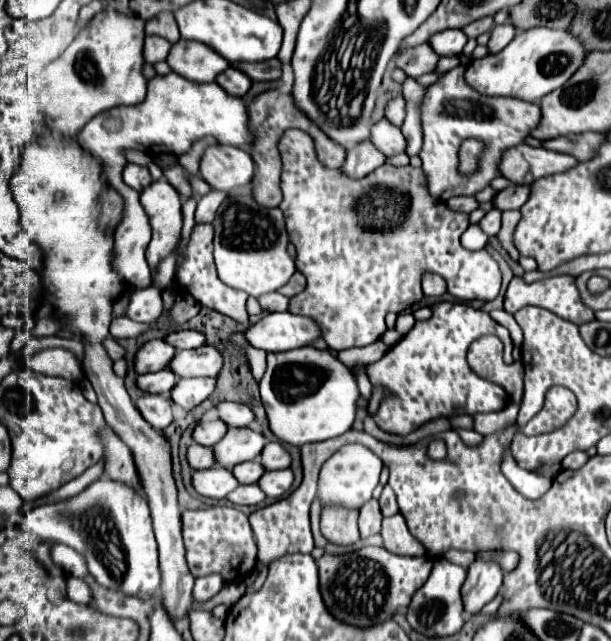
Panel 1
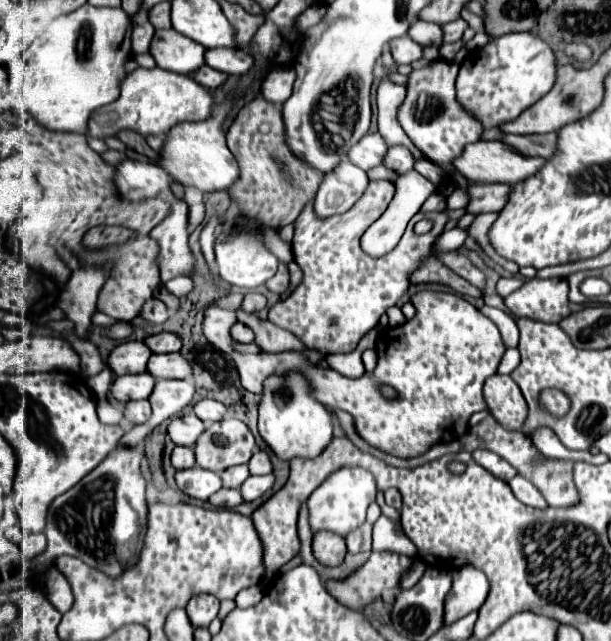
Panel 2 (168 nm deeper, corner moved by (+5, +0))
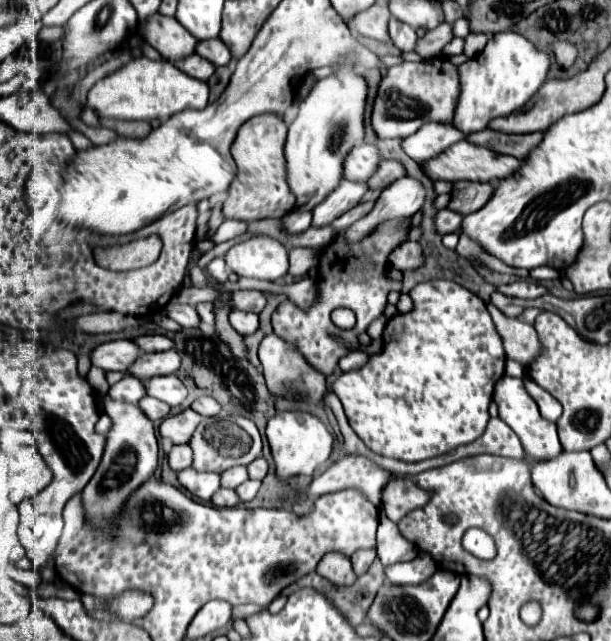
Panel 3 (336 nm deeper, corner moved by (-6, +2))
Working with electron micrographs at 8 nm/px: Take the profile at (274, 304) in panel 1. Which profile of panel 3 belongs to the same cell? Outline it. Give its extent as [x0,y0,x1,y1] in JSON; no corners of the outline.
[233,291,267,313]

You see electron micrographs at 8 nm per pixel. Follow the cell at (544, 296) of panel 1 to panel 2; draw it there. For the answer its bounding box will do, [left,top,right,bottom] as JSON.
[504,277,570,323]

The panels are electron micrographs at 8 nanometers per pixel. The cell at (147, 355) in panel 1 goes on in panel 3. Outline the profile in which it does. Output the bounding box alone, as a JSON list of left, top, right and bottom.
[91,341,143,373]

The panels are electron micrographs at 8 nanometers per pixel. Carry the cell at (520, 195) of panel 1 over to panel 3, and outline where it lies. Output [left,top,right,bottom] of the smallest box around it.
[449,181,495,215]

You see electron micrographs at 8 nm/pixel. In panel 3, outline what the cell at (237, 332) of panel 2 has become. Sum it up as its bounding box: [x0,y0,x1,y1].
[229,311,259,337]

